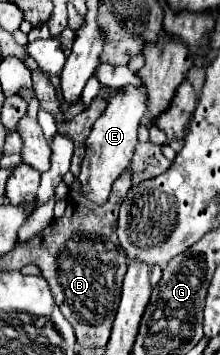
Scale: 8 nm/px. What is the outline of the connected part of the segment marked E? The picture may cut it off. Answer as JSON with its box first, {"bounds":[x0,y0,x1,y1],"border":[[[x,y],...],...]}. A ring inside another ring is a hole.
{"bounds":[81,86,145,204],"border":[[[121,86],[107,98],[107,108],[101,118],[93,124],[87,138],[87,152],[81,164],[81,190],[95,202],[103,204],[109,198],[113,182],[131,164],[133,150],[137,144],[137,126],[145,116],[145,90],[141,86]]]}

